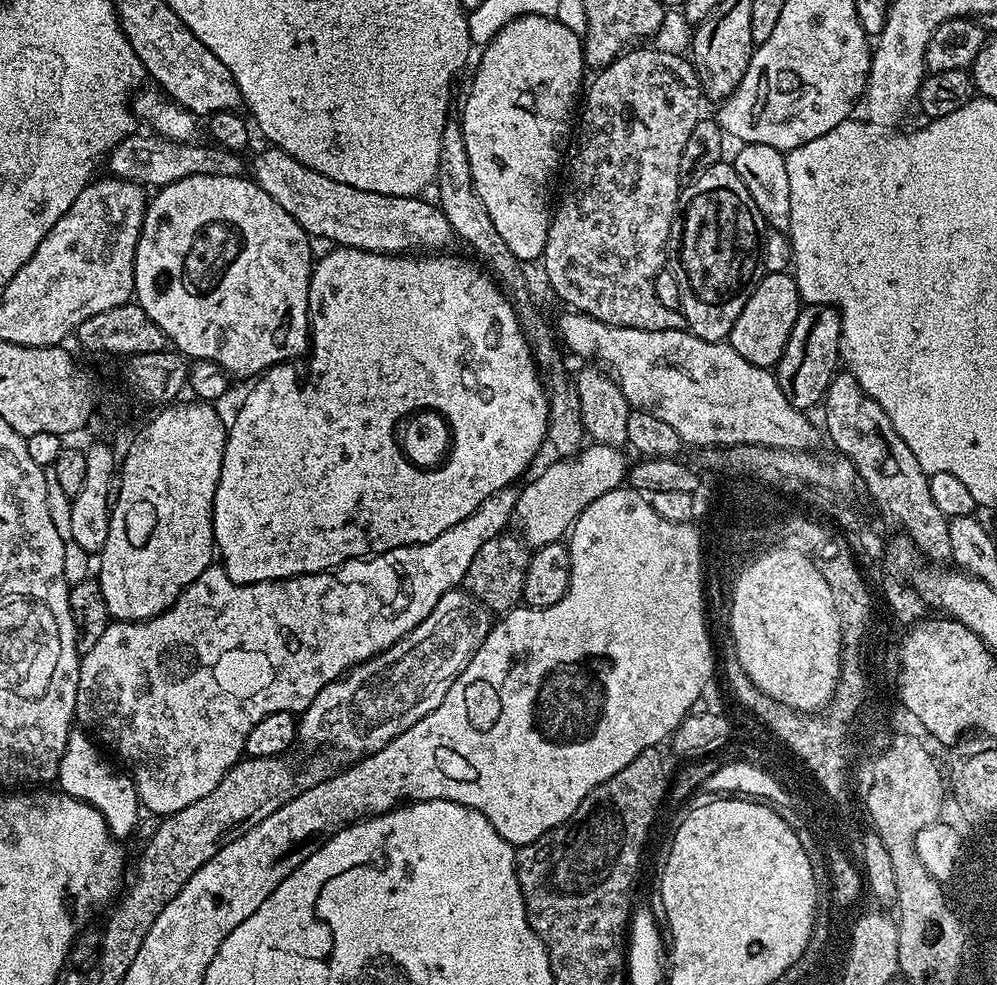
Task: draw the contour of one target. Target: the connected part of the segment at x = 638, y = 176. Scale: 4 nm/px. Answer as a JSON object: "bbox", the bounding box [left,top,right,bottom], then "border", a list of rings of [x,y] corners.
{"bbox":[542,46,702,330],"border":[[[636,46],[631,50],[625,50],[605,68],[599,69],[596,76],[586,88],[586,95],[582,100],[582,115],[578,120],[578,136],[580,132],[580,145],[572,156],[572,165],[568,168],[568,181],[564,184],[564,193],[560,196],[560,205],[555,205],[554,215],[548,222],[548,241],[544,247],[542,265],[544,264],[544,276],[552,287],[552,292],[569,309],[584,312],[587,316],[593,316],[598,322],[609,324],[615,328],[633,328],[634,330],[678,330],[684,328],[684,315],[679,308],[662,306],[658,302],[658,294],[654,294],[654,282],[659,272],[665,271],[666,257],[668,254],[668,239],[670,238],[670,226],[676,217],[676,204],[680,201],[680,189],[682,187],[682,149],[690,138],[690,130],[702,118],[700,112],[700,100],[702,101],[702,89],[700,79],[696,73],[696,67],[692,65],[687,55],[679,52],[663,52],[655,46]]]}

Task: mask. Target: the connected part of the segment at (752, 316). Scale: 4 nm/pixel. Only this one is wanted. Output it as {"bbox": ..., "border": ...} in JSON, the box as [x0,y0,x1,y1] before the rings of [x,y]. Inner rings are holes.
{"bbox":[727,272,801,369],"border":[[[769,272],[761,275],[754,294],[746,298],[746,306],[742,306],[742,314],[738,314],[738,322],[734,322],[727,343],[731,344],[734,350],[738,350],[738,354],[742,354],[746,362],[759,368],[775,369],[786,350],[790,330],[794,330],[794,322],[801,307],[795,275],[788,272]]]}

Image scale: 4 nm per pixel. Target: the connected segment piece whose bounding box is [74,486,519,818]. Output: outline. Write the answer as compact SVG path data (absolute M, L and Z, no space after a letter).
M512 486L498 490L490 498L486 498L486 502L482 502L482 506L474 510L474 514L462 518L458 526L450 526L446 534L438 534L438 538L434 538L429 544L411 544L389 552L377 552L367 558L347 560L335 570L315 572L309 576L295 576L289 580L271 580L253 584L236 584L220 566L202 570L202 574L198 574L198 578L194 578L194 582L190 582L190 586L184 588L183 594L165 612L149 620L121 620L109 623L106 634L102 634L102 638L94 642L94 650L81 655L75 723L81 729L91 733L109 753L116 752L115 759L131 776L145 813L153 812L156 818L163 818L178 810L186 810L190 802L198 802L198 798L206 798L206 794L210 794L210 790L214 790L214 786L218 786L218 782L222 782L222 778L228 771L241 760L245 755L244 743L250 730L254 730L254 725L262 722L266 714L303 713L304 709L310 706L310 702L318 698L318 694L326 685L339 680L345 672L349 672L356 665L394 646L394 642L410 634L410 630L414 630L414 626L418 626L418 622L422 622L422 618L426 618L426 614L430 614L434 606L438 606L442 594L459 589L464 583L466 570L469 569L470 562L473 561L479 548L488 540L501 535L507 529L504 528L507 524L509 527L516 510L518 496L519 491Z

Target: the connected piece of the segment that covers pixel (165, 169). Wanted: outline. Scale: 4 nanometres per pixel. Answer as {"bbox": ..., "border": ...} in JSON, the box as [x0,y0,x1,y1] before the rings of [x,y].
{"bbox":[106,134,246,190],"border":[[[133,134],[125,138],[106,157],[106,165],[117,180],[129,180],[141,186],[153,184],[153,189],[159,190],[191,176],[241,176],[245,173],[246,162],[241,155],[227,152],[225,148],[207,146],[201,142],[182,144],[173,140],[164,140],[155,134],[140,136]]]}

